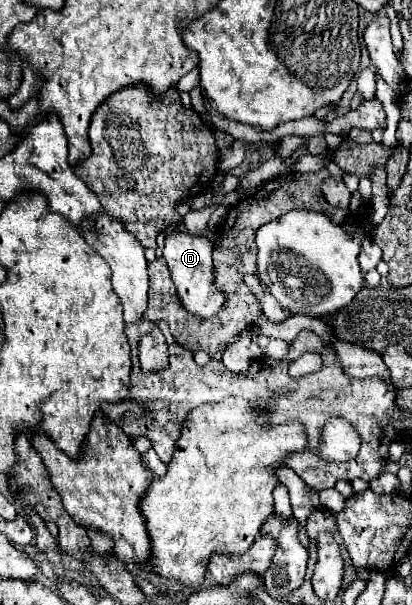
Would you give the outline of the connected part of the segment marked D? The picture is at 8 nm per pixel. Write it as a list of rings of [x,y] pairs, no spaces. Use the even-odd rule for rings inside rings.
[[[173,230],[171,234],[167,234],[165,238],[165,248],[163,248],[163,258],[169,266],[171,278],[177,286],[177,294],[181,298],[181,304],[185,306],[187,312],[195,314],[197,318],[209,318],[215,316],[223,302],[225,296],[223,292],[217,292],[213,288],[213,244],[209,238],[205,236],[195,236],[195,234],[187,234],[181,230]]]

